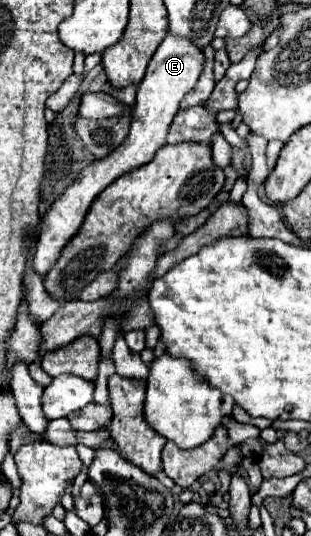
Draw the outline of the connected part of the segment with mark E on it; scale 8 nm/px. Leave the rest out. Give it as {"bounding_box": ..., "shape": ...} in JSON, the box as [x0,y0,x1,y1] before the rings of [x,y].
{"bounding_box":[33,34,205,278],"shape":[[[171,34],[161,42],[161,46],[157,48],[157,52],[153,54],[147,74],[139,84],[139,92],[137,92],[137,100],[133,106],[133,114],[131,114],[131,128],[127,138],[123,140],[123,144],[113,150],[109,156],[99,158],[95,162],[91,162],[89,166],[85,166],[79,176],[75,178],[73,184],[69,184],[65,188],[65,192],[47,208],[47,212],[43,214],[43,224],[41,224],[41,232],[37,238],[37,250],[33,256],[33,270],[43,278],[47,276],[47,272],[53,268],[53,264],[57,262],[63,246],[67,246],[67,242],[79,232],[87,210],[91,208],[93,200],[101,194],[101,190],[105,190],[115,178],[151,162],[151,158],[155,156],[155,152],[165,146],[165,138],[171,126],[171,120],[175,118],[177,110],[179,110],[179,102],[183,100],[183,96],[195,88],[199,74],[203,70],[205,64],[205,56],[203,52],[195,50],[195,46],[191,46],[191,42],[187,42],[187,38],[171,38]]]}

